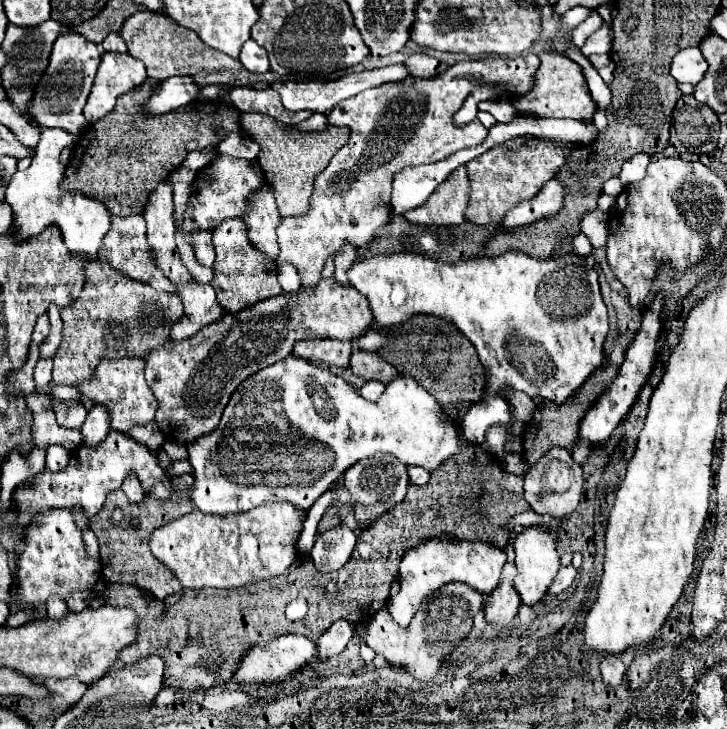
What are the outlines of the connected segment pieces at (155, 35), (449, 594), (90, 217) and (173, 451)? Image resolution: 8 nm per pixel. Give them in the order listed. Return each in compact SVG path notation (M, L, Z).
M140 10L132 14L124 28L120 30L120 36L124 38L128 46L128 54L142 60L146 66L146 72L150 78L166 80L180 74L198 74L198 72L222 72L222 70L242 70L240 60L228 58L228 54L220 54L220 50L210 50L192 34L192 30L184 30L178 22L172 22L166 14Z
M450 582L448 586L440 586L440 590L432 590L428 598L420 604L420 610L414 614L408 628L400 628L389 616L387 608L376 612L368 624L366 644L386 662L394 667L403 667L416 679L430 682L434 670L438 674L442 660L456 648L456 644L468 634L468 618L474 618L476 612L482 610L484 596L462 582Z
M44 128L42 138L36 146L36 154L32 158L30 168L24 172L16 172L8 186L8 204L14 216L14 238L28 240L34 234L44 232L48 226L60 228L64 243L70 252L82 255L87 263L96 262L98 250L106 232L110 230L110 212L102 202L96 202L80 192L62 190L60 184L64 180L64 166L60 162L60 154L68 146L76 146L78 136L68 134L60 128Z
M166 440L162 448L166 450L166 454L170 456L170 460L172 460L172 462L176 462L176 460L186 460L186 458L188 458L186 446L184 446L184 444L180 444L180 442L168 442L168 440Z

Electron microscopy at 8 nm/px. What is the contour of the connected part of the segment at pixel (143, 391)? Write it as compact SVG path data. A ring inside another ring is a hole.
M120 358L120 360L102 360L96 368L96 376L92 382L78 386L80 392L92 400L94 404L104 404L110 410L112 430L120 430L126 434L136 424L154 422L154 414L158 410L158 402L144 380L144 360L142 358Z

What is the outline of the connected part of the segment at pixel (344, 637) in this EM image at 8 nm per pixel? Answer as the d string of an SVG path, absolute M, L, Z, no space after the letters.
M336 620L316 642L316 650L320 650L320 654L324 654L324 658L332 658L336 654L340 654L346 644L350 642L354 634L354 626L348 620Z

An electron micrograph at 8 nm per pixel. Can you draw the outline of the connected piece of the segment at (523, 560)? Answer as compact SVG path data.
M546 526L524 528L514 538L514 552L516 552L514 586L516 586L522 602L528 606L538 604L546 596L546 590L552 584L552 578L558 574L560 554L556 550L556 544L558 544L558 532L552 528L546 528Z

